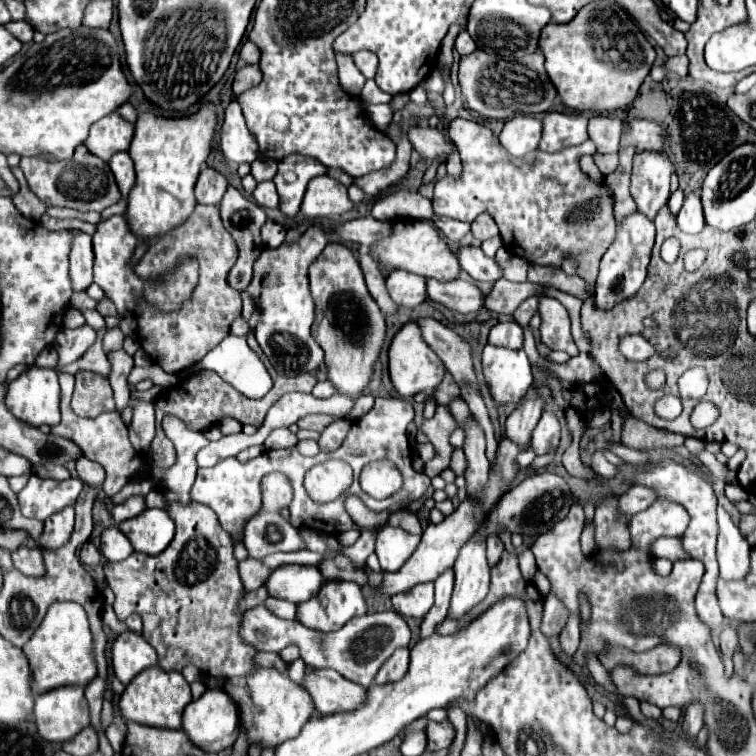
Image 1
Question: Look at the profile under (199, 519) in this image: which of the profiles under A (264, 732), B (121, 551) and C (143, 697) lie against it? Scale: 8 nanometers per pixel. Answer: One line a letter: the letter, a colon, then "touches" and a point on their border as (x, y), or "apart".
A: touches (240, 676)
B: touches (120, 560)
C: touches (168, 670)

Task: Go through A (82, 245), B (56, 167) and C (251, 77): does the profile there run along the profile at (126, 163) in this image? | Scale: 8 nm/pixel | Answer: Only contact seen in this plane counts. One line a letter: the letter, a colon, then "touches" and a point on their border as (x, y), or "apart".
A: apart
B: touches (114, 179)
C: apart

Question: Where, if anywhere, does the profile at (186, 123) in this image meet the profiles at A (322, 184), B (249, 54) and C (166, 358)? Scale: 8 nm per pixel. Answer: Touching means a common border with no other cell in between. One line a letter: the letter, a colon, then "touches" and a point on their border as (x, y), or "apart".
A: apart
B: apart
C: touches (178, 224)

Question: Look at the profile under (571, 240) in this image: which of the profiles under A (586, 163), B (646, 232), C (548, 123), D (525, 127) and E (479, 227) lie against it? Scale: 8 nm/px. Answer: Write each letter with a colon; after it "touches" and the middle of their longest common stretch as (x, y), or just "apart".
A: touches (586, 172)
B: touches (605, 251)
C: touches (550, 152)
D: touches (509, 153)
E: touches (489, 214)

